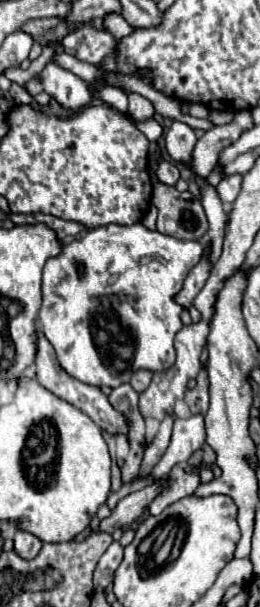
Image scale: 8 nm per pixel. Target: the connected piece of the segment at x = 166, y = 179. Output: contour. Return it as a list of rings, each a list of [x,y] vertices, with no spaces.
[[[161,161],[161,163],[159,163],[159,169],[157,169],[157,177],[159,177],[159,181],[165,183],[165,185],[175,185],[181,175],[179,175],[179,169],[175,167],[175,163],[171,163],[171,161]]]

